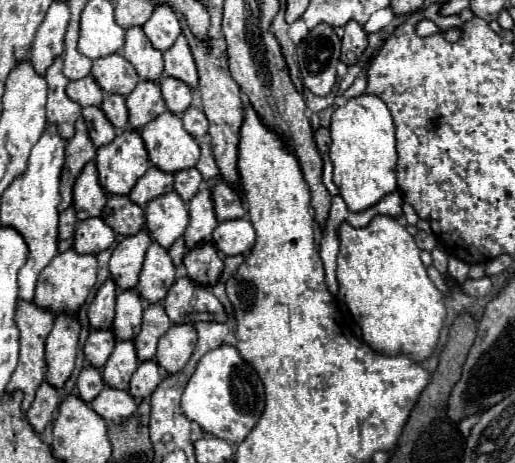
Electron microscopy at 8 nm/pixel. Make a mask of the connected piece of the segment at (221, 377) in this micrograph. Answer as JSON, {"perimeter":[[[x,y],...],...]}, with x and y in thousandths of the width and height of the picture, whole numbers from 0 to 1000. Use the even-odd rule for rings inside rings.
{"perimeter":[[[425,747],[402,760],[375,812],[363,825],[363,838],[351,860],[351,886],[375,911],[383,911],[394,933],[414,937],[417,946],[464,959],[491,929],[515,881],[511,825],[499,803],[476,782],[456,747]]]}

